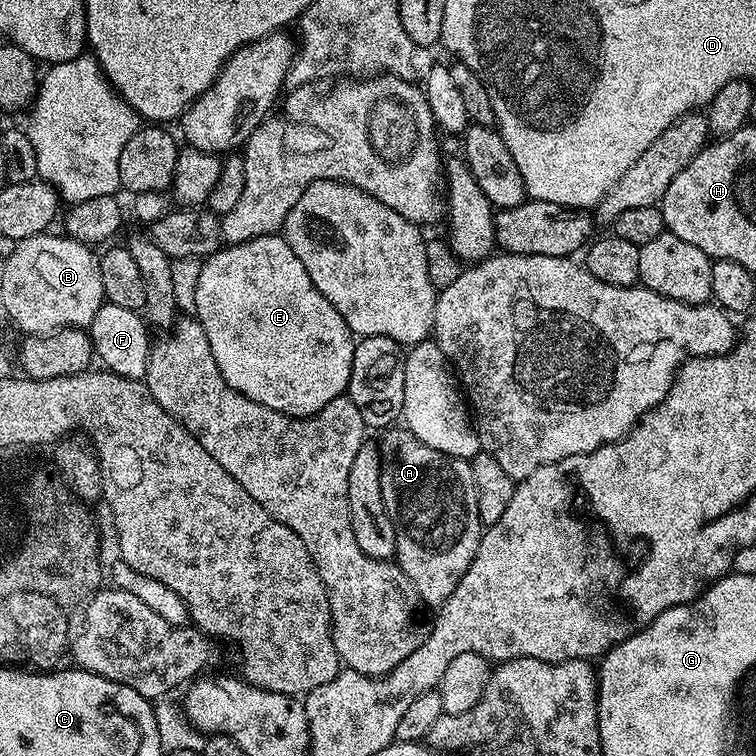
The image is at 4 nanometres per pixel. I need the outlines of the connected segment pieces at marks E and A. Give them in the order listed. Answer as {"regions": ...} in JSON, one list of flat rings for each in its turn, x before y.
{"regions":[[[283,235,263,236,254,238,250,242,220,247,213,256,207,257,202,263,202,274,198,274,198,291,194,293,194,302,196,303,194,316,199,320,202,330,206,330,206,338,210,341,210,354,214,354,214,362,218,362,218,370,224,381,234,390,238,390,238,394,287,416,313,416,321,412,327,404,334,402,334,398,347,393,350,366,354,362,354,350,356,349,354,334,346,326,342,314,338,314,338,310,330,306,322,290,318,290,318,286,310,282,310,274,306,274,306,266,298,262,298,254,290,250]],[[392,426,378,440,380,469,382,470,382,500,396,527,395,563,410,578,414,590,425,605,439,606,454,594,454,586,470,570,474,554,480,545,482,525,478,518,478,494,474,486,474,474,469,461,450,458,442,450,418,442,409,428]]]}

